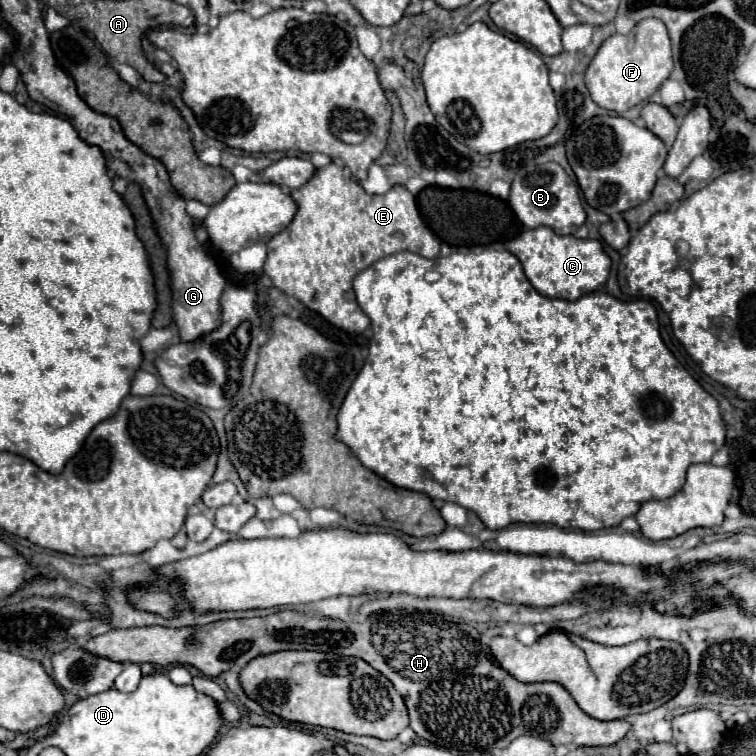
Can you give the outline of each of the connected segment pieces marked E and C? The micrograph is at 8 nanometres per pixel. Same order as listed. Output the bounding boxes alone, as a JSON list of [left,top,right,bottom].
[[264,163,440,333],[506,227,610,301]]

